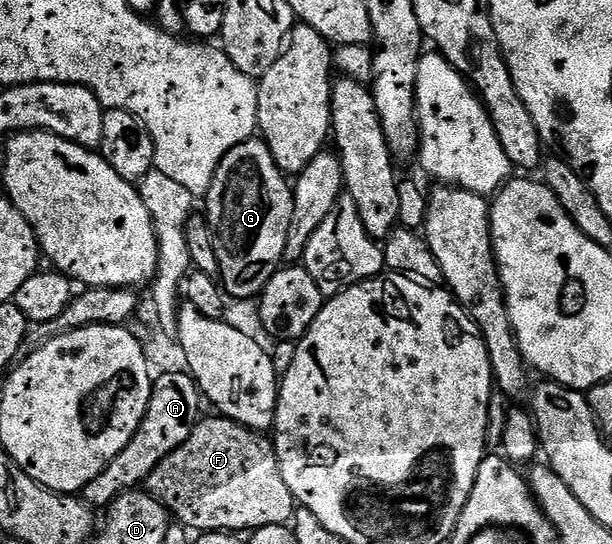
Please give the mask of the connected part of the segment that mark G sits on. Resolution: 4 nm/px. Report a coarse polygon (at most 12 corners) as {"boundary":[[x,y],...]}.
{"boundary":[[263,139],[222,158],[206,217],[229,297],[285,263],[289,177]]}

